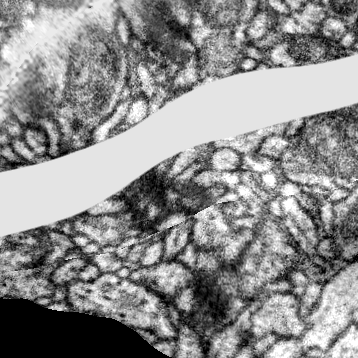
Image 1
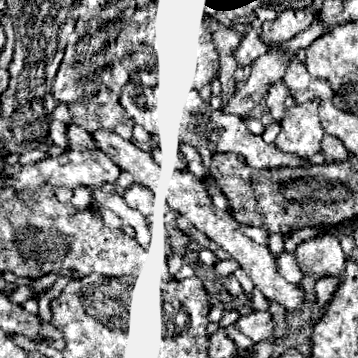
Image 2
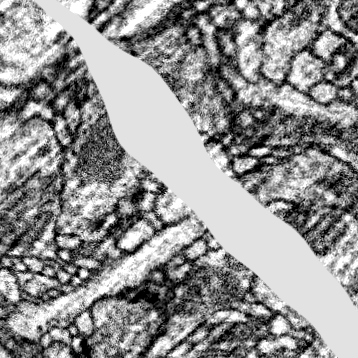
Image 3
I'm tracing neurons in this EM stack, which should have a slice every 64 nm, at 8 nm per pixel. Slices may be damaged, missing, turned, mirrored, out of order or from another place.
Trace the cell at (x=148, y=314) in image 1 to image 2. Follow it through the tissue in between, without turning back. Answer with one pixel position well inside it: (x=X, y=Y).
(x=337, y=338)

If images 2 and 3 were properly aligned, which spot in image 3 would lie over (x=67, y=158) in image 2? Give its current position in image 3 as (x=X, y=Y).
(x=225, y=154)

